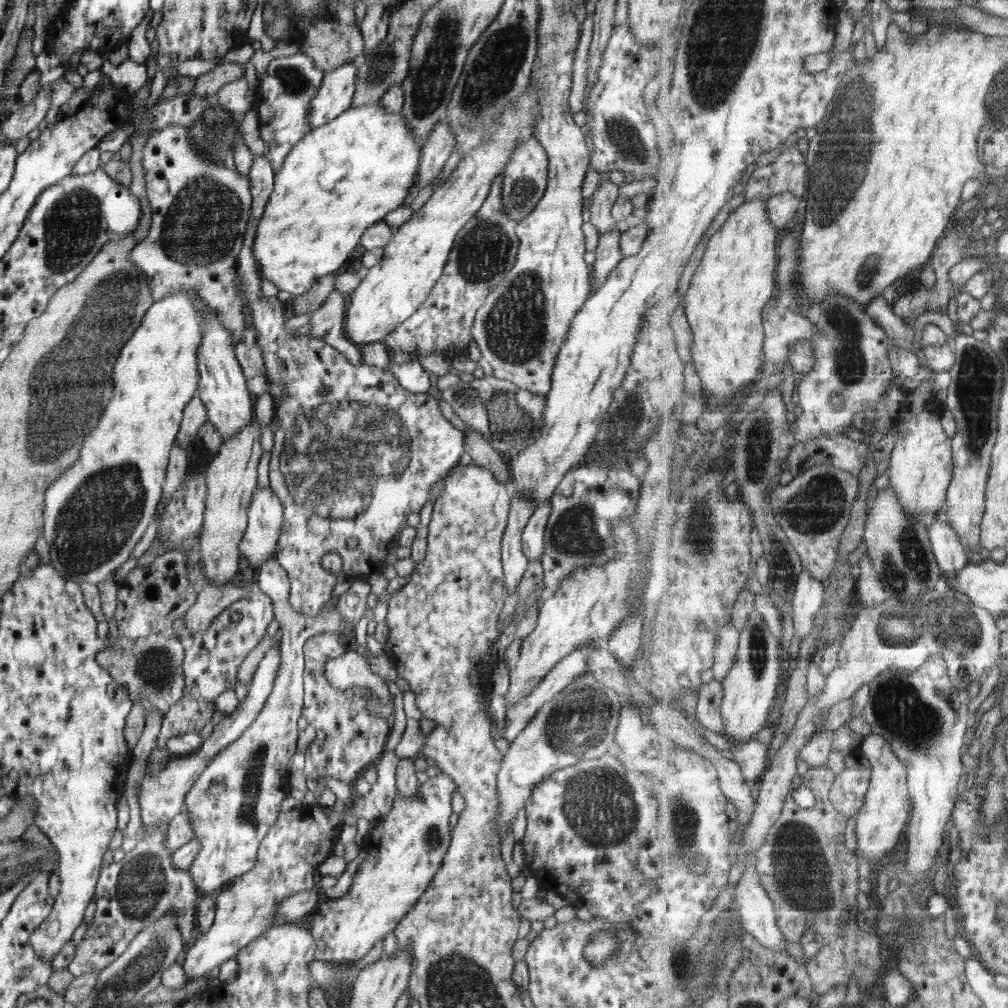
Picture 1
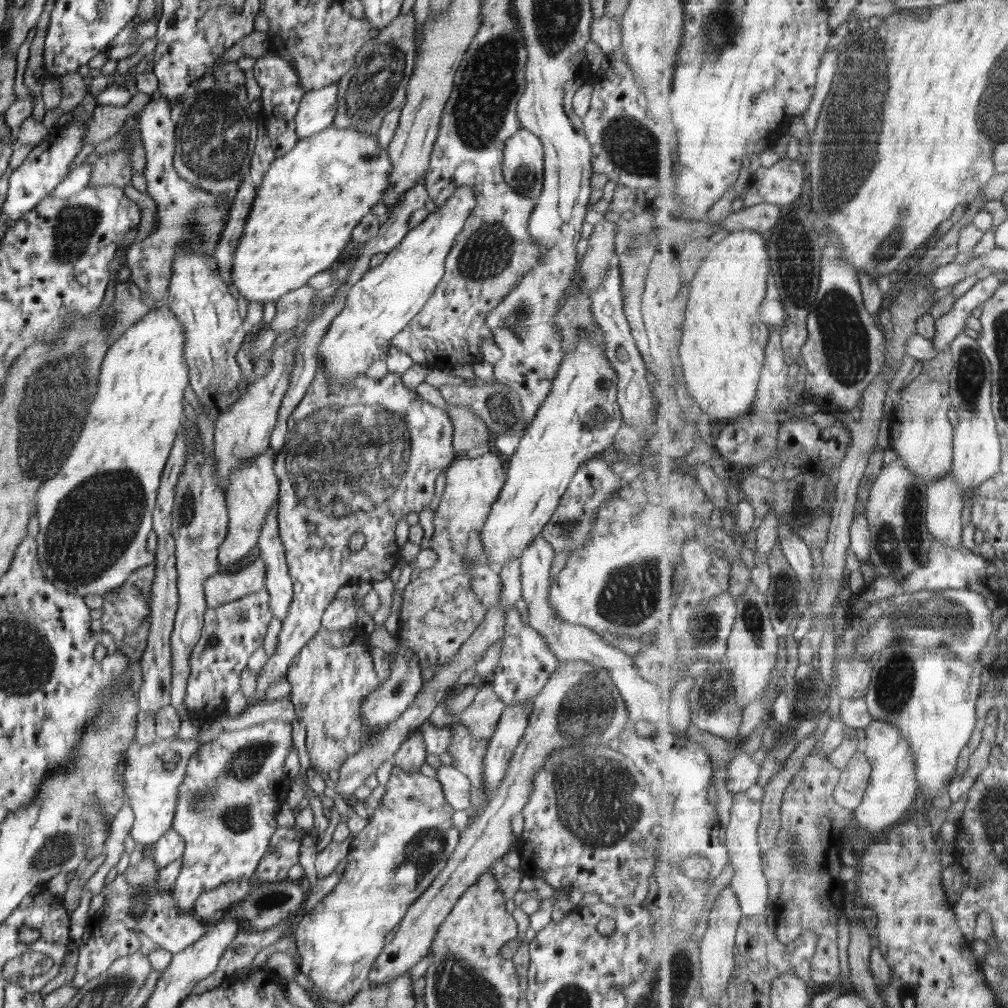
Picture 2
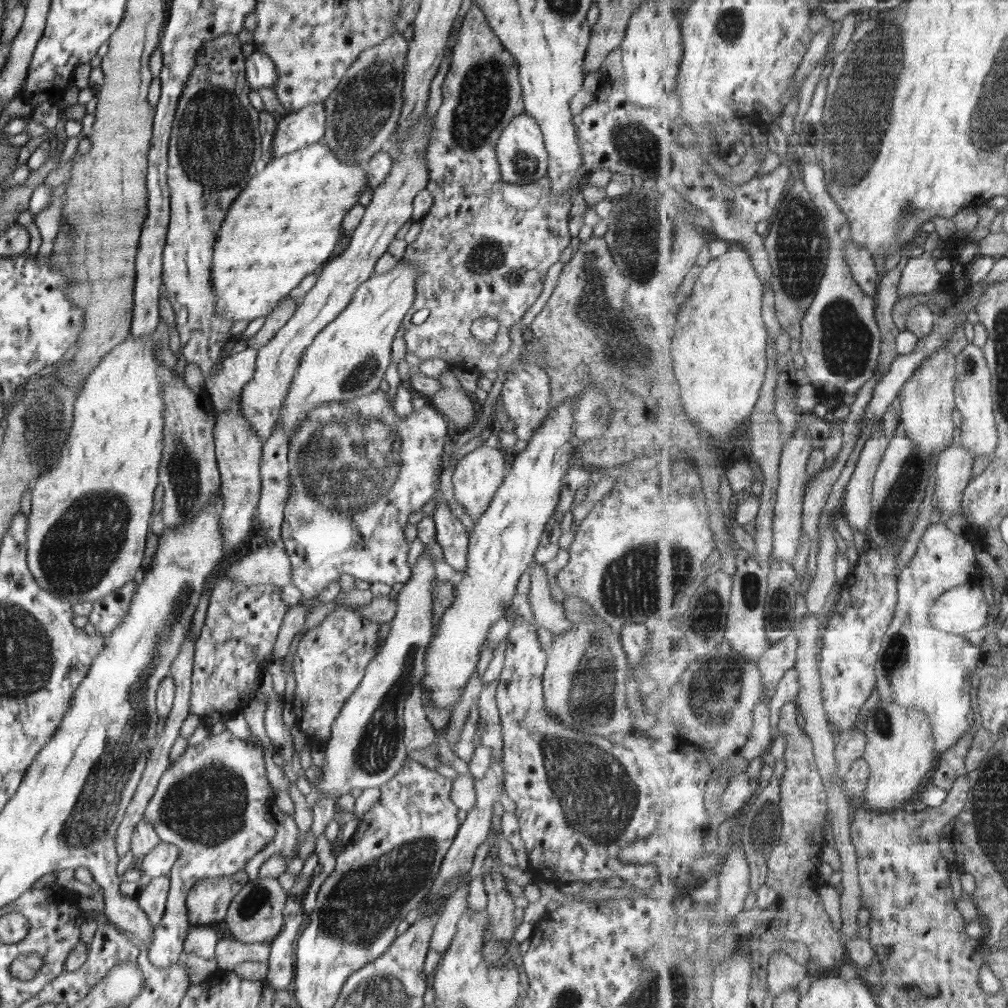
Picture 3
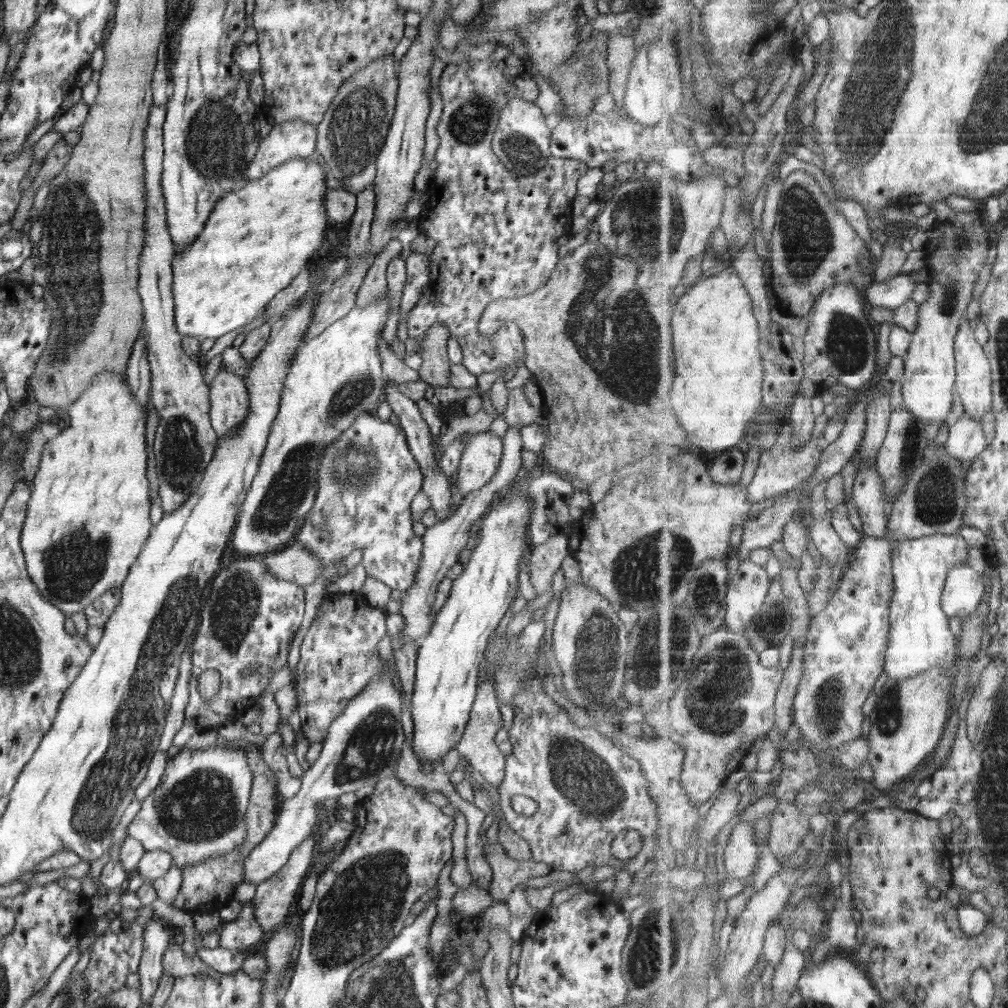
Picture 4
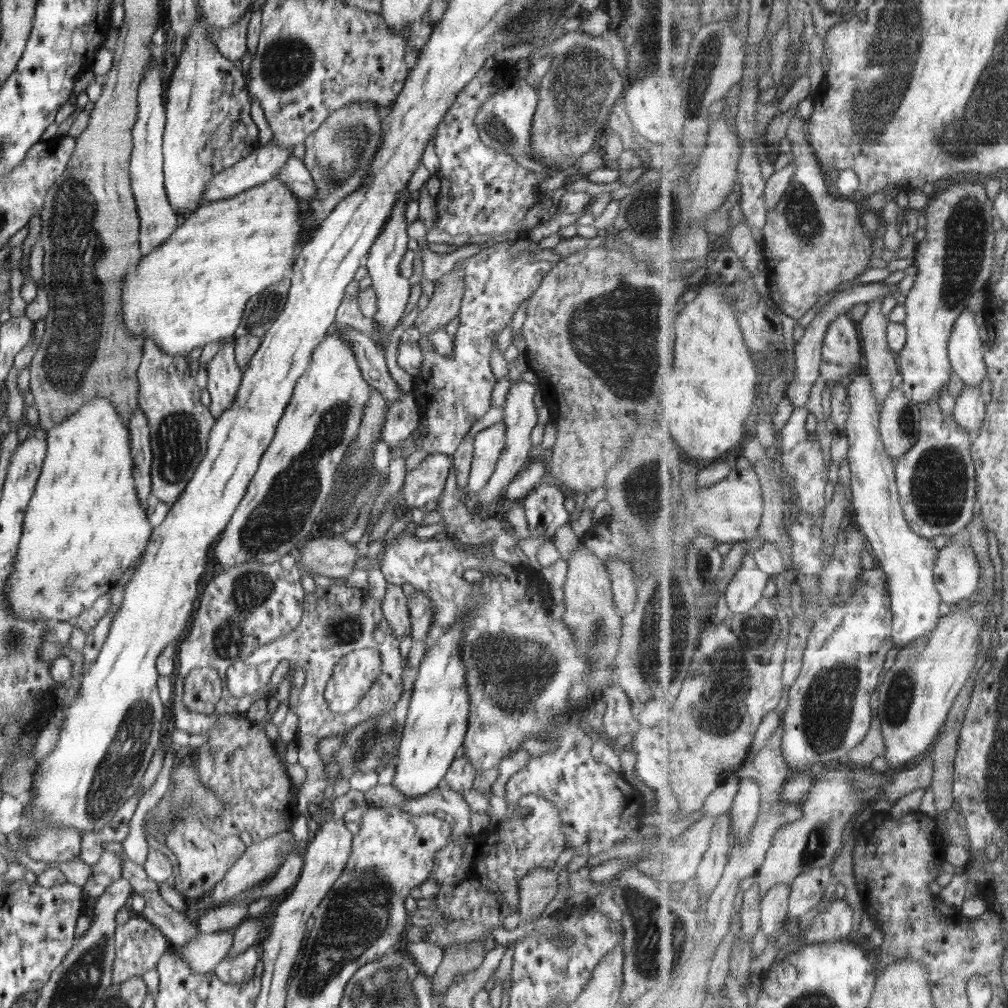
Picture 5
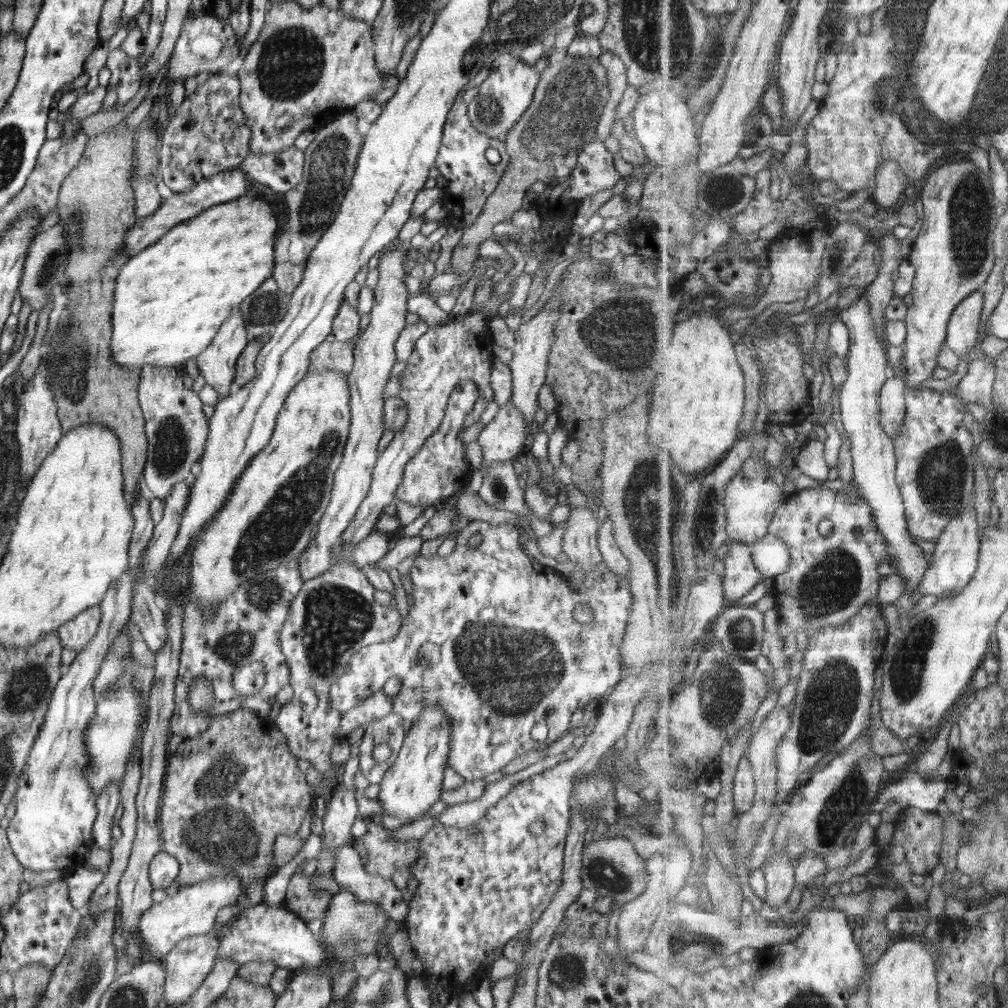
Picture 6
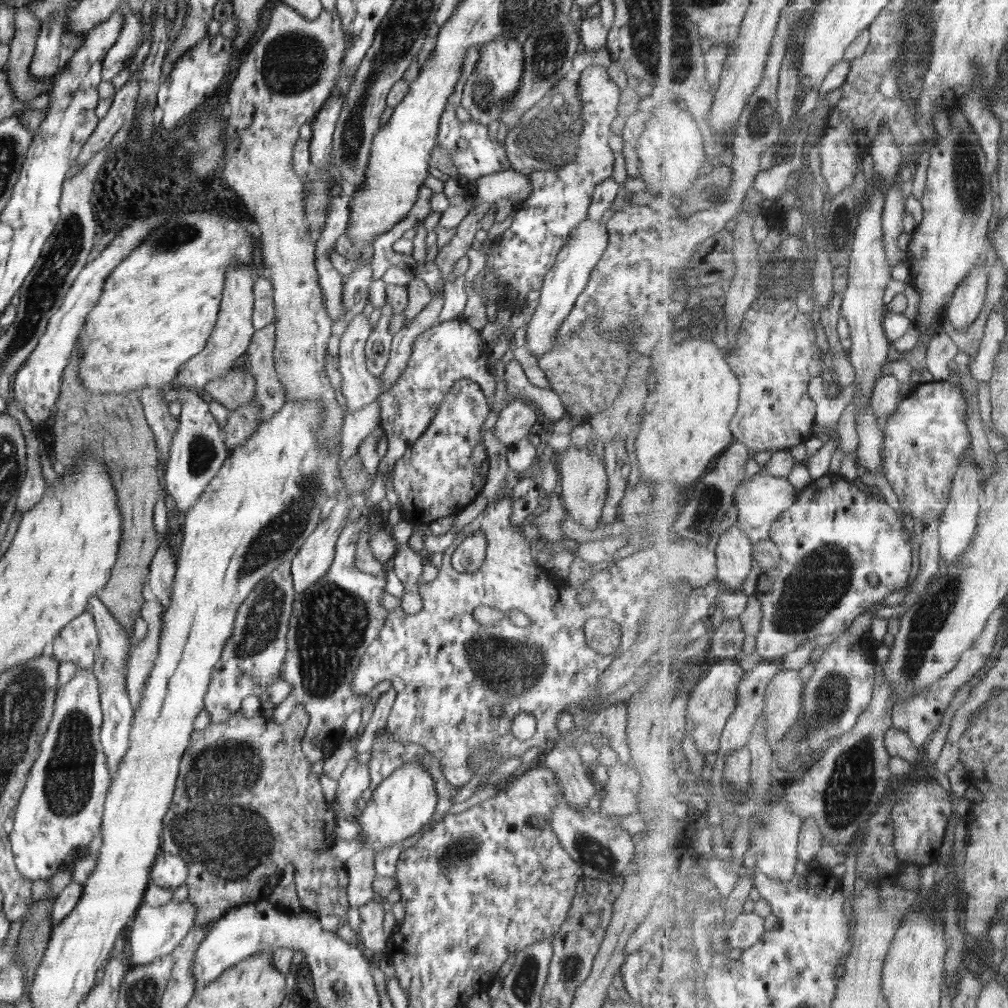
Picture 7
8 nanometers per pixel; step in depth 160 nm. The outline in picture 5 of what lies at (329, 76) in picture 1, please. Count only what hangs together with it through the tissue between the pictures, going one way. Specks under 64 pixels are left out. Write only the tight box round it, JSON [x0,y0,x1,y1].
[199,140,293,206]

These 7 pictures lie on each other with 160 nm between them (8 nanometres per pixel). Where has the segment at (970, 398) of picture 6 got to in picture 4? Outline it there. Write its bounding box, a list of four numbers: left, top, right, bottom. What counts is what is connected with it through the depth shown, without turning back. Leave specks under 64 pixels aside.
[946,413,988,467]

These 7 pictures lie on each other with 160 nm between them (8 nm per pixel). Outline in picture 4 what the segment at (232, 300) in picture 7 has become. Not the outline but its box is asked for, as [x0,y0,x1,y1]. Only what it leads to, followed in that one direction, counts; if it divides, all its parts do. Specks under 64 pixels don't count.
[209,363,250,439]

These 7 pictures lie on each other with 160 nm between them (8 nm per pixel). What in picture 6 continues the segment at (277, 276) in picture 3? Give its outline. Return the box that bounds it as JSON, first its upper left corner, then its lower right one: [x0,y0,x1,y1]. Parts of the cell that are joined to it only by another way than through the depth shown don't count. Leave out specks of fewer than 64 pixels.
[110,193,281,369]

